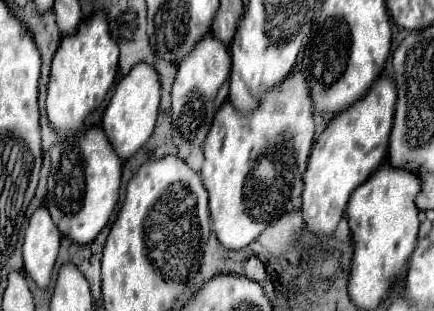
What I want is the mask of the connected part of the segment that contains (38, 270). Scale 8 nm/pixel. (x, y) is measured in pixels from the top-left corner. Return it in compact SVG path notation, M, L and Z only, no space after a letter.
M46 207L34 211L24 237L24 271L40 289L48 289L60 249L60 231Z

